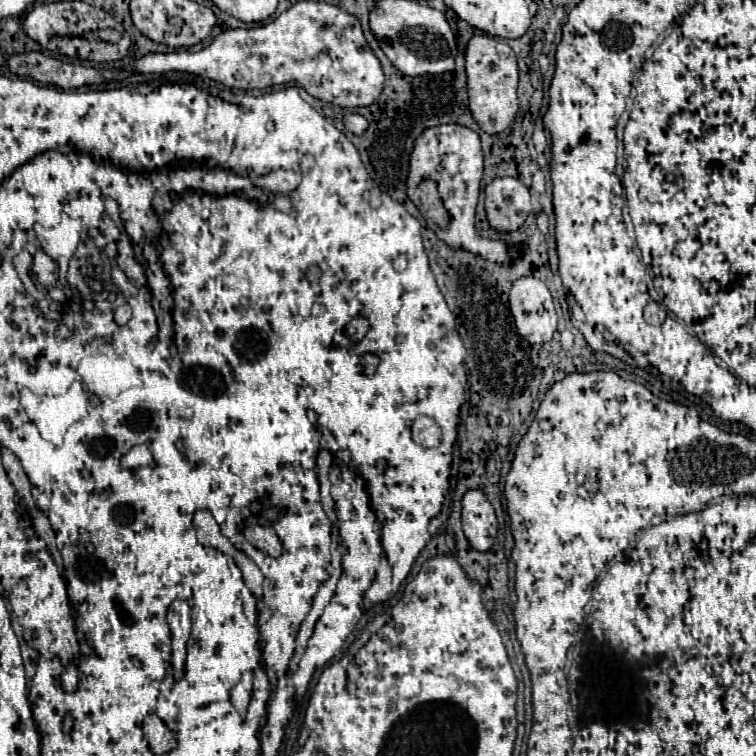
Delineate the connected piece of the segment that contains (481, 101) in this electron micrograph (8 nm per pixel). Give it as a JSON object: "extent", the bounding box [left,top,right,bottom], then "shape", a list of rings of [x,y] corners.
{"extent":[465,36,519,136],"shape":[[[473,36],[465,52],[467,62],[467,88],[469,88],[469,110],[473,120],[483,132],[495,136],[501,134],[519,108],[517,104],[517,60],[515,52],[491,36]]]}

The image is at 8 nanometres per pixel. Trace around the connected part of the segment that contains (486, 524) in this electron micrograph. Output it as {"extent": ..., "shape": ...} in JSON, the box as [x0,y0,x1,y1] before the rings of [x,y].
{"extent":[463,490,497,550],"shape":[[[467,490],[463,496],[463,532],[475,550],[489,550],[497,538],[497,518],[481,490]]]}

